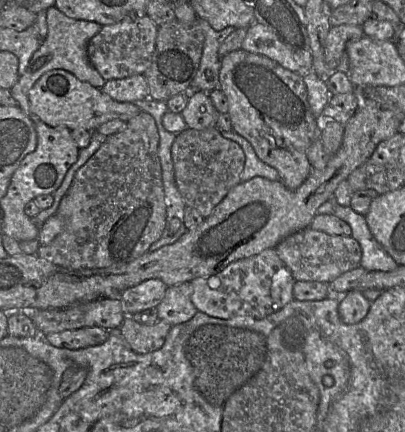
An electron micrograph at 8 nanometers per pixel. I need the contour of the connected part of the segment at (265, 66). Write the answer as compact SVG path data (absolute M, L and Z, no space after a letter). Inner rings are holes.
M240 48L221 58L219 89L228 101L227 113L231 119L232 130L249 141L260 160L277 170L279 180L287 188L297 189L312 170L307 150L315 139L320 138L322 124L321 119L316 117L310 108L303 76L264 55Z

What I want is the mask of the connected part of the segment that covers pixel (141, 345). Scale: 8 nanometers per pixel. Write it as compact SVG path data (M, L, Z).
M126 316L118 329L134 352L147 354L163 346L171 326L170 323L161 319L153 325L143 325L131 316Z

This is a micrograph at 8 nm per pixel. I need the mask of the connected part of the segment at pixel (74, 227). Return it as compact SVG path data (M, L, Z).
M143 111L127 121L123 131L107 136L93 156L78 169L60 202L57 213L63 219L63 229L49 244L40 245L36 255L55 265L79 270L120 266L148 252L151 244L161 237L166 224L158 146L155 120Z

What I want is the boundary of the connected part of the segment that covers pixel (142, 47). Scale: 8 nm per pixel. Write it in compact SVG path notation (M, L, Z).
M147 15L126 16L122 21L104 25L89 41L87 54L92 66L106 80L143 75L151 64L158 26Z

